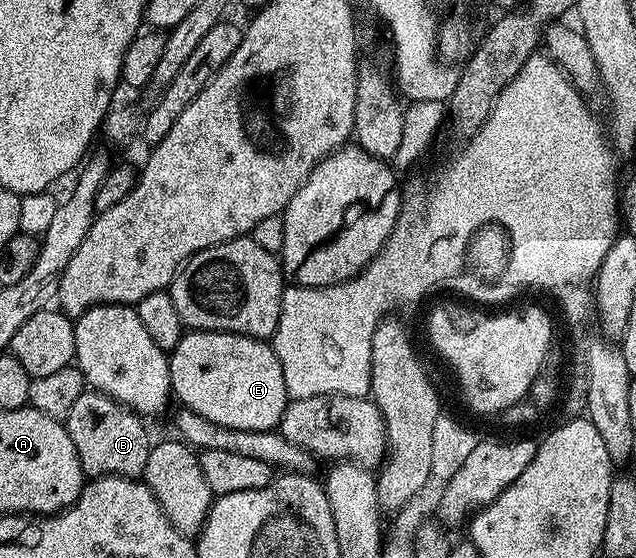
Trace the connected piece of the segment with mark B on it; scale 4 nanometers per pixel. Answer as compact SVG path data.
M87 389L76 399L63 422L87 477L121 475L124 479L141 479L144 476L151 438L145 428L146 420L137 412L121 406L101 391Z

